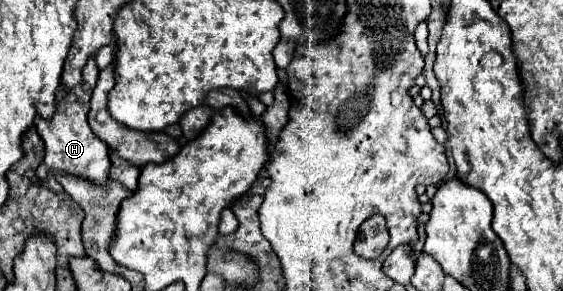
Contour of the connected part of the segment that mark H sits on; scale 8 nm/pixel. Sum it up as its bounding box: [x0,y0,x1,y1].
[36,58,110,186]

